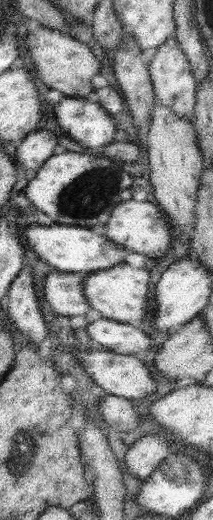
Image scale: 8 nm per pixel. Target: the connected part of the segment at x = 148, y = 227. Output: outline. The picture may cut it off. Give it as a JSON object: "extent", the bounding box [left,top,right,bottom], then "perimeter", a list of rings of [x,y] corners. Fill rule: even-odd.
{"extent":[103,199,171,257],"perimeter":[[[132,199],[117,203],[111,209],[111,217],[104,223],[103,235],[113,243],[120,245],[128,253],[139,253],[145,257],[161,257],[167,251],[171,241],[171,227],[165,214],[157,206],[147,201],[133,201]]]}

